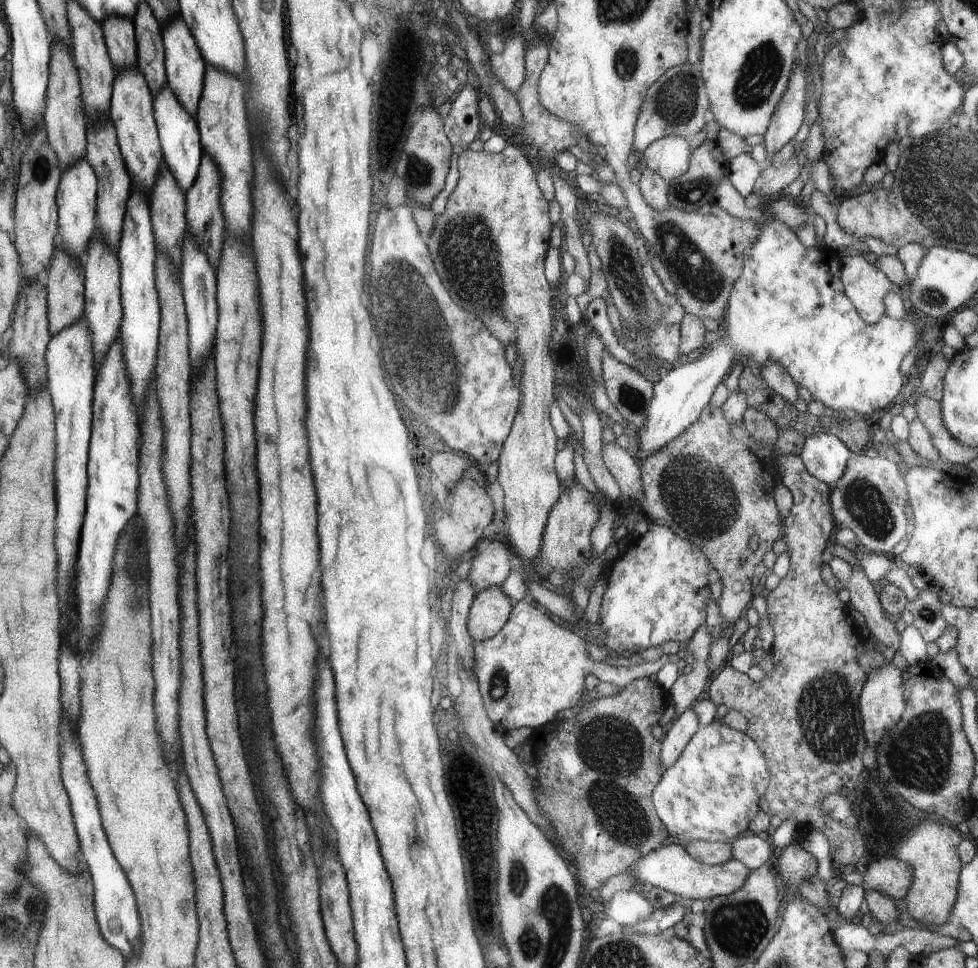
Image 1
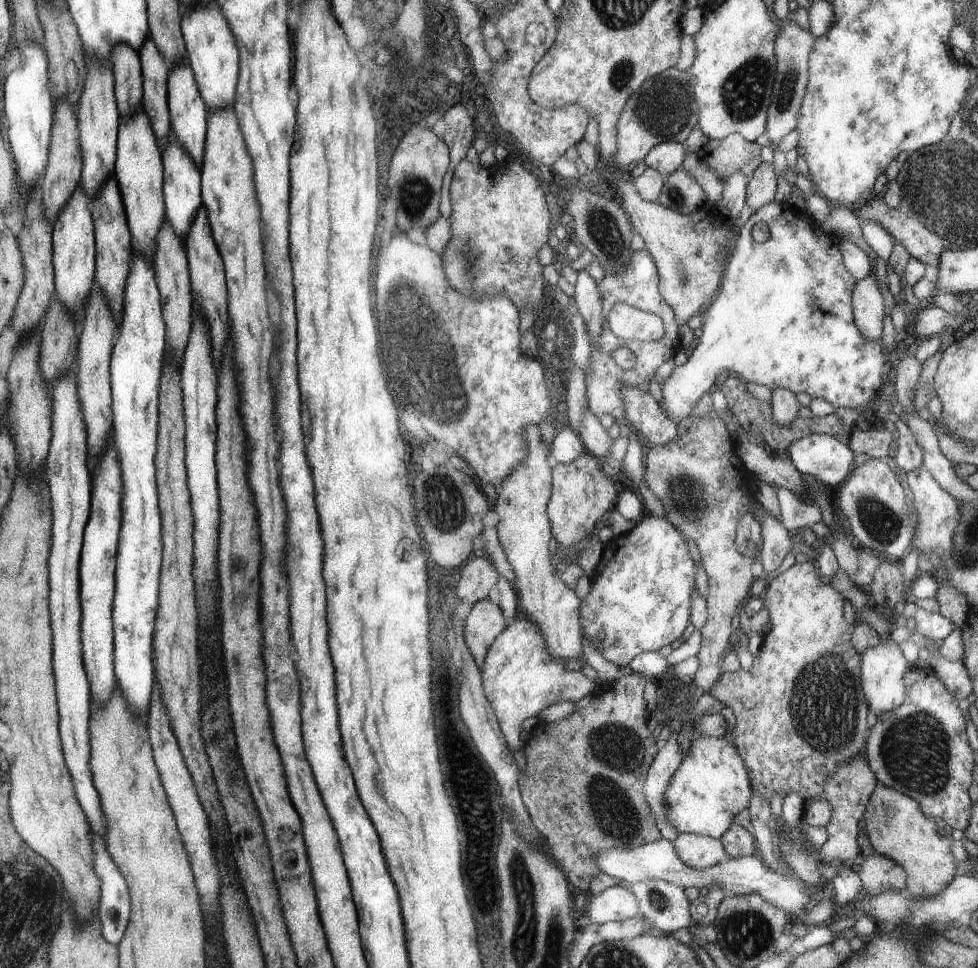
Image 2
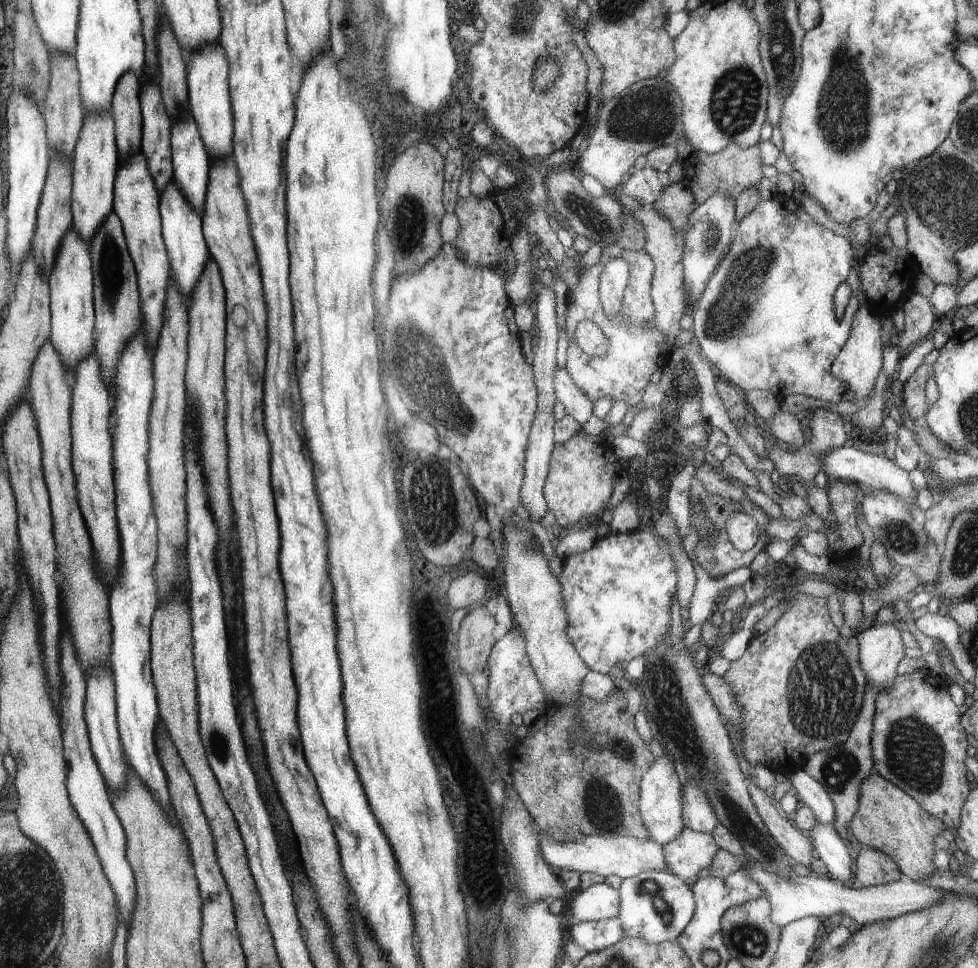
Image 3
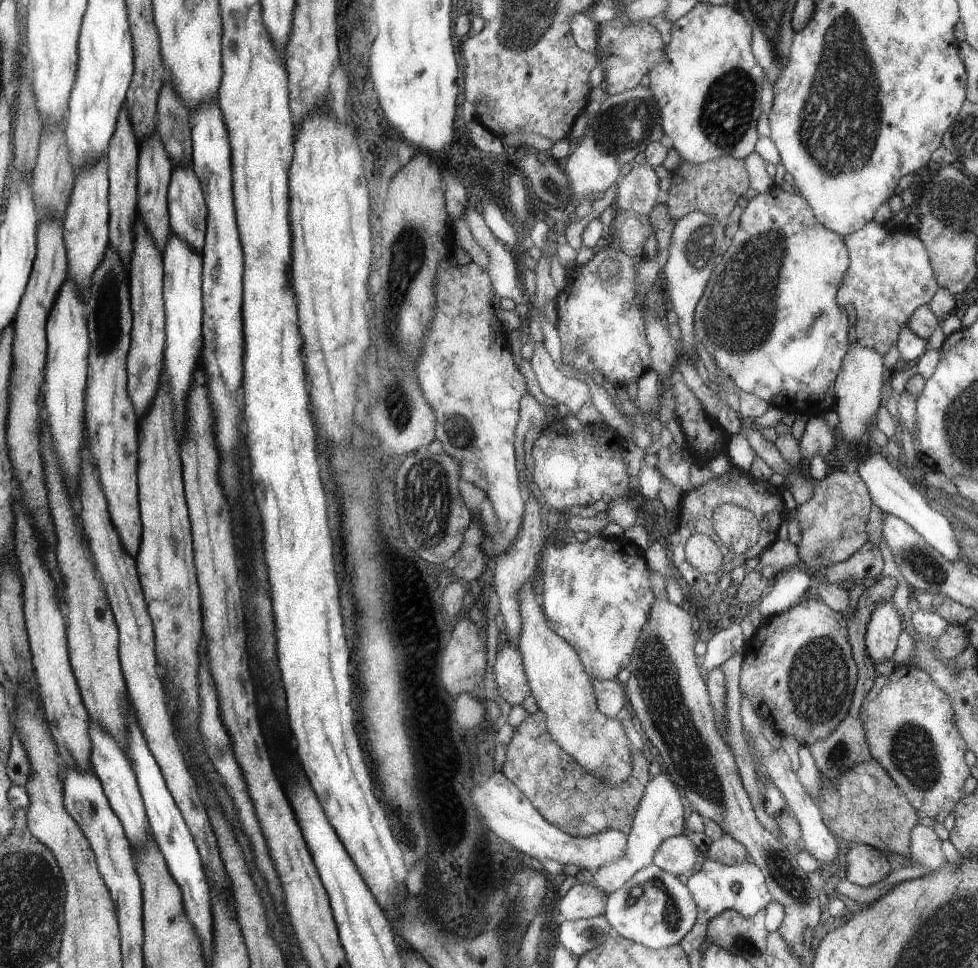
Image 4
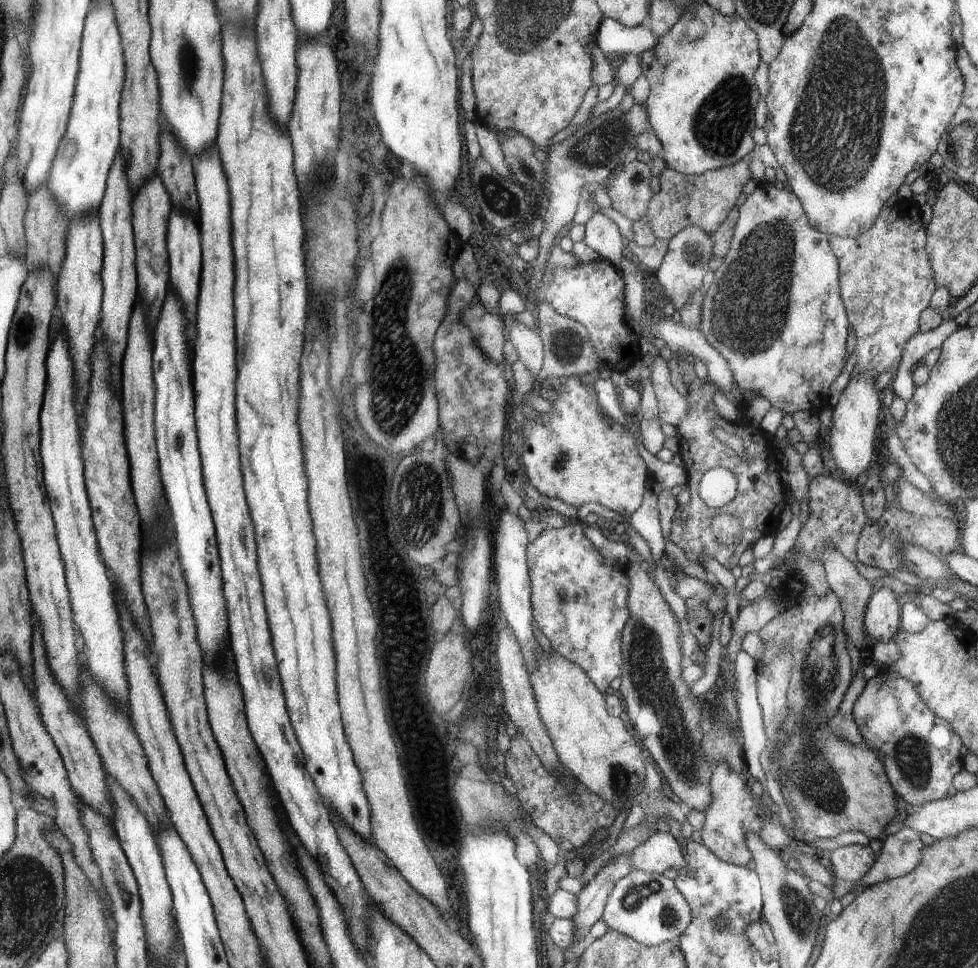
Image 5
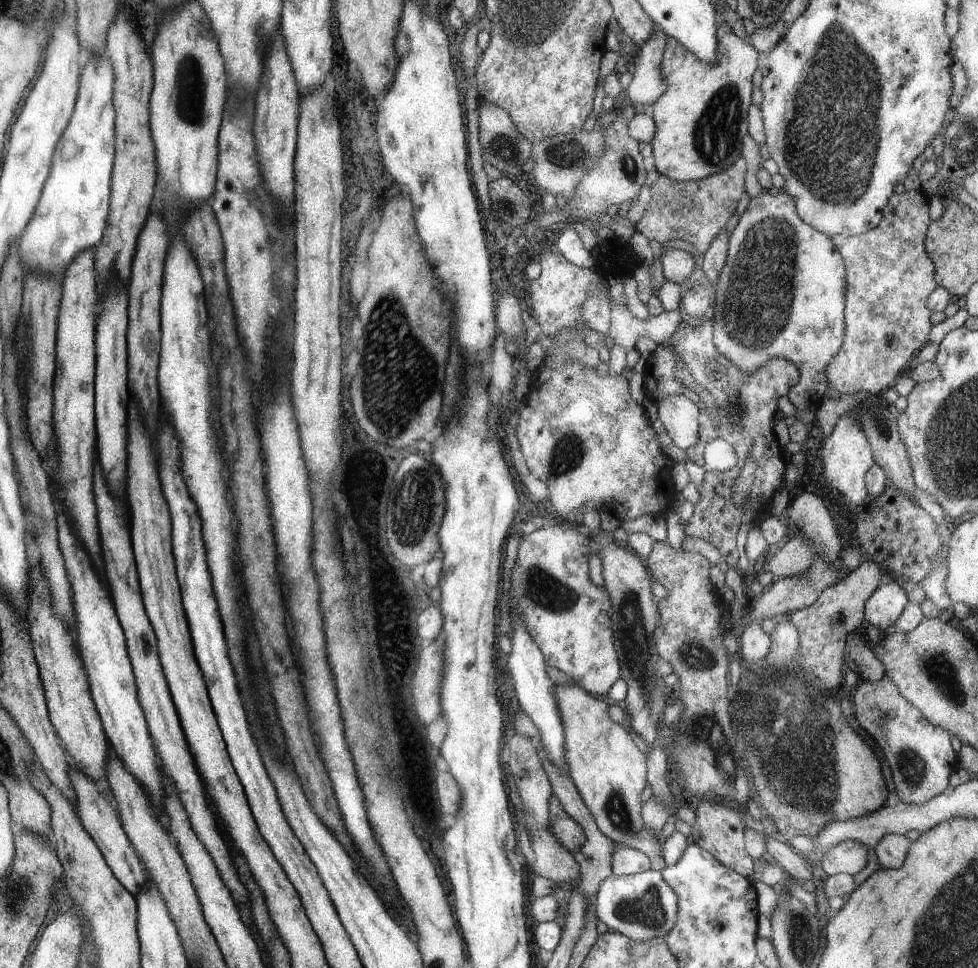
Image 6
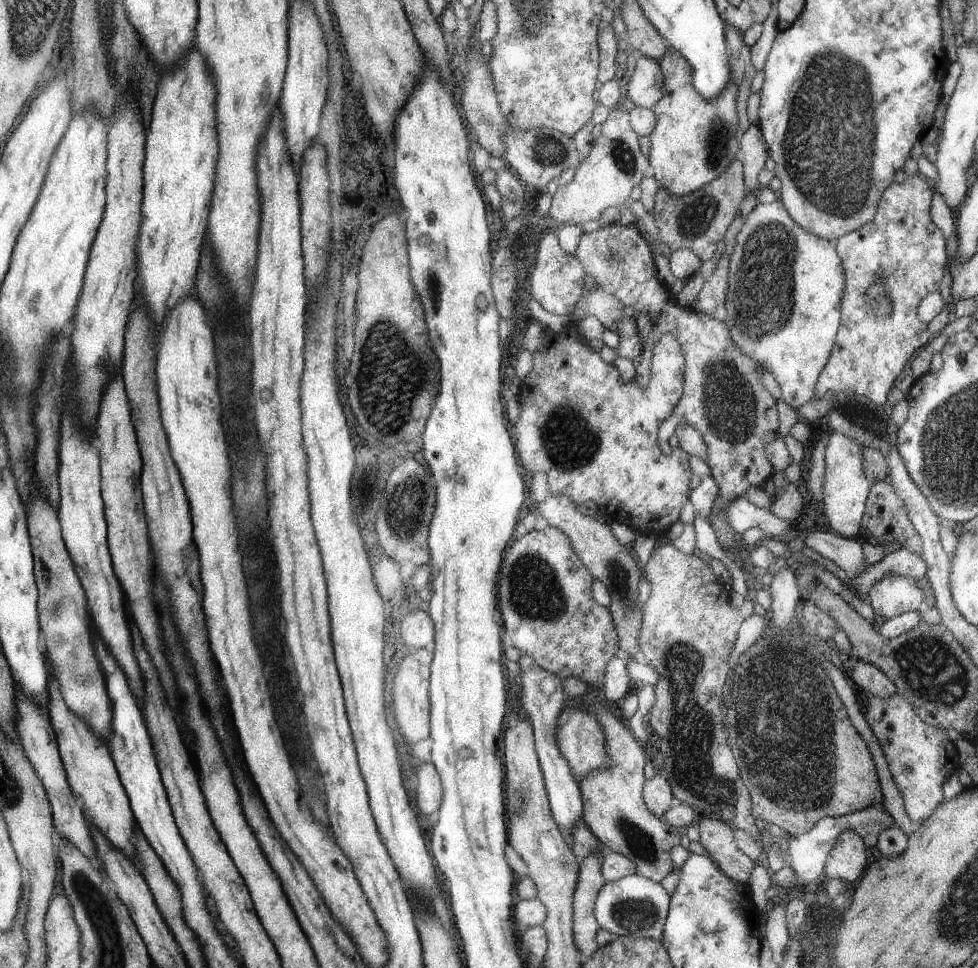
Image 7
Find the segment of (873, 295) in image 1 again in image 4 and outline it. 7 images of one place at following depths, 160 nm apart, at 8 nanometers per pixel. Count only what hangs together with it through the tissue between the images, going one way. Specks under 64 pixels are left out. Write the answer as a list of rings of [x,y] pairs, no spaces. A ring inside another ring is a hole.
[[[852,340],[850,344],[850,350],[846,352],[843,360],[841,370],[838,372],[838,378],[835,379],[835,412],[838,416],[838,431],[842,434],[844,440],[848,440],[853,444],[855,440],[859,439],[857,444],[860,441],[861,436],[865,436],[865,425],[867,420],[871,418],[871,414],[877,410],[879,406],[879,396],[881,396],[881,374],[883,374],[883,358],[881,355],[874,349],[869,347],[863,347],[859,343]]]

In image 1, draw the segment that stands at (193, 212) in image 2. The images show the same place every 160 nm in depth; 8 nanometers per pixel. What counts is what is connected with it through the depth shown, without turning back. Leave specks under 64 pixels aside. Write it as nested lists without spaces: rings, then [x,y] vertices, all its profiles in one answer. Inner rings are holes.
[[[165,82],[165,87],[152,96],[154,120],[157,124],[158,139],[161,141],[162,160],[167,169],[178,183],[178,187],[185,193],[198,176],[203,148],[198,124],[179,104],[178,98]]]

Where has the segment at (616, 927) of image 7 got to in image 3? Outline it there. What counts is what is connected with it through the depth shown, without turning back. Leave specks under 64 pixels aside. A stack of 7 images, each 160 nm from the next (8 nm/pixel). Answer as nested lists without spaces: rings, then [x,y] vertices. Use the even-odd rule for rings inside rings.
[[[641,871],[623,879],[616,891],[620,898],[616,917],[621,921],[623,937],[635,937],[659,944],[677,939],[693,918],[696,906],[693,890],[677,875],[663,871]]]

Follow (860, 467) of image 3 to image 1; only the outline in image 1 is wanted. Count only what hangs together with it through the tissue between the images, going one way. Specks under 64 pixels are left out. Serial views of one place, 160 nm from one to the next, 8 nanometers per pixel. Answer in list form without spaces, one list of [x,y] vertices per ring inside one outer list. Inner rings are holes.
[[[817,433],[807,436],[798,455],[811,476],[832,486],[841,476],[851,452],[835,435]]]

